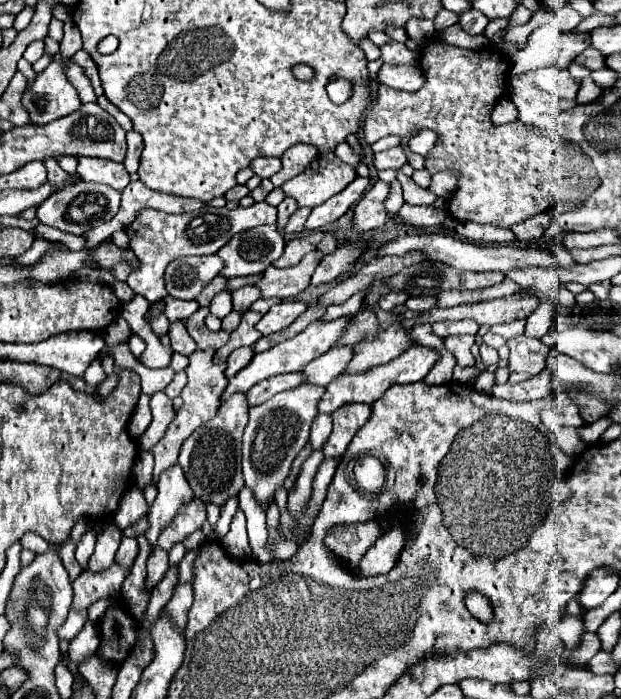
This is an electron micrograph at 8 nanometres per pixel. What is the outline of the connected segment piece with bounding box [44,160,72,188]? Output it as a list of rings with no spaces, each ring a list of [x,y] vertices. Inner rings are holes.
[[[44,160],[44,166],[48,170],[48,182],[54,184],[56,188],[64,188],[66,186],[66,180],[70,180],[72,174],[64,172],[56,160]]]

